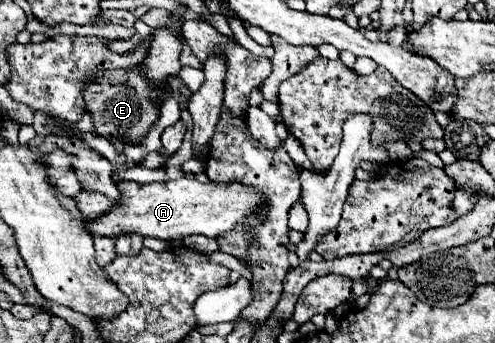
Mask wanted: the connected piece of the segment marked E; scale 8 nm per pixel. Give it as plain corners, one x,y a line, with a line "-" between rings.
141,69
133,71
101,71
101,77
95,81
89,81
85,87
85,103
87,111
93,117
95,133
97,135
113,135
113,137
127,137
133,143
139,143
147,129
159,119
159,109
155,103
149,101
151,87
145,81
145,75

